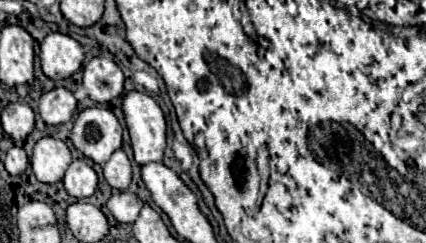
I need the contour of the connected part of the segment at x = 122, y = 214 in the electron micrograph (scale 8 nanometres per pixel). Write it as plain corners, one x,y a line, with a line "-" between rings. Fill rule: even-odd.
114,192
108,202
106,208
112,212
112,216
122,222
122,224
132,224
138,218
140,212
140,198
134,192

